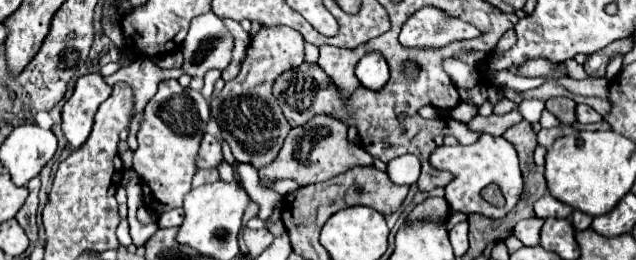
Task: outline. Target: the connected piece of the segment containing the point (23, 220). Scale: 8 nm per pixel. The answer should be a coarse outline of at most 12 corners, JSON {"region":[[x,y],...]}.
{"region":[[40,178],[28,182],[28,198],[18,210],[16,220],[36,244],[36,208]]}

